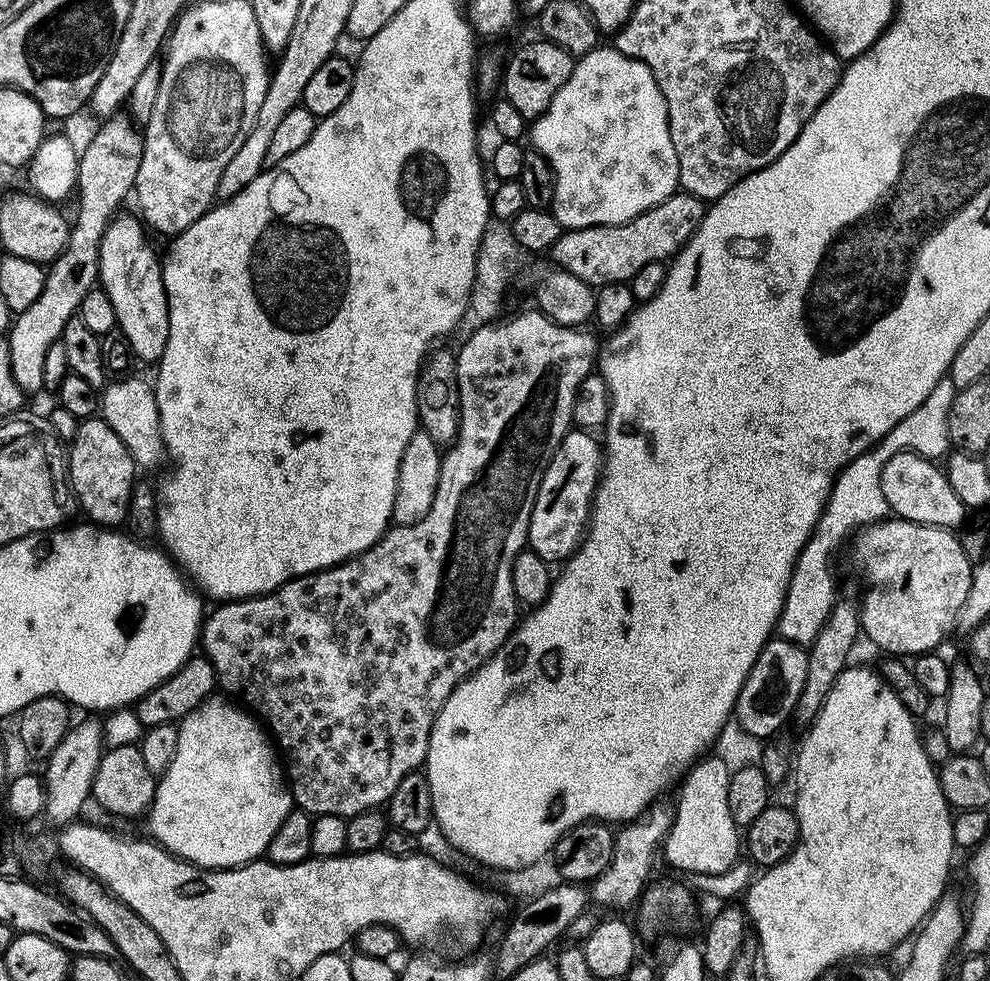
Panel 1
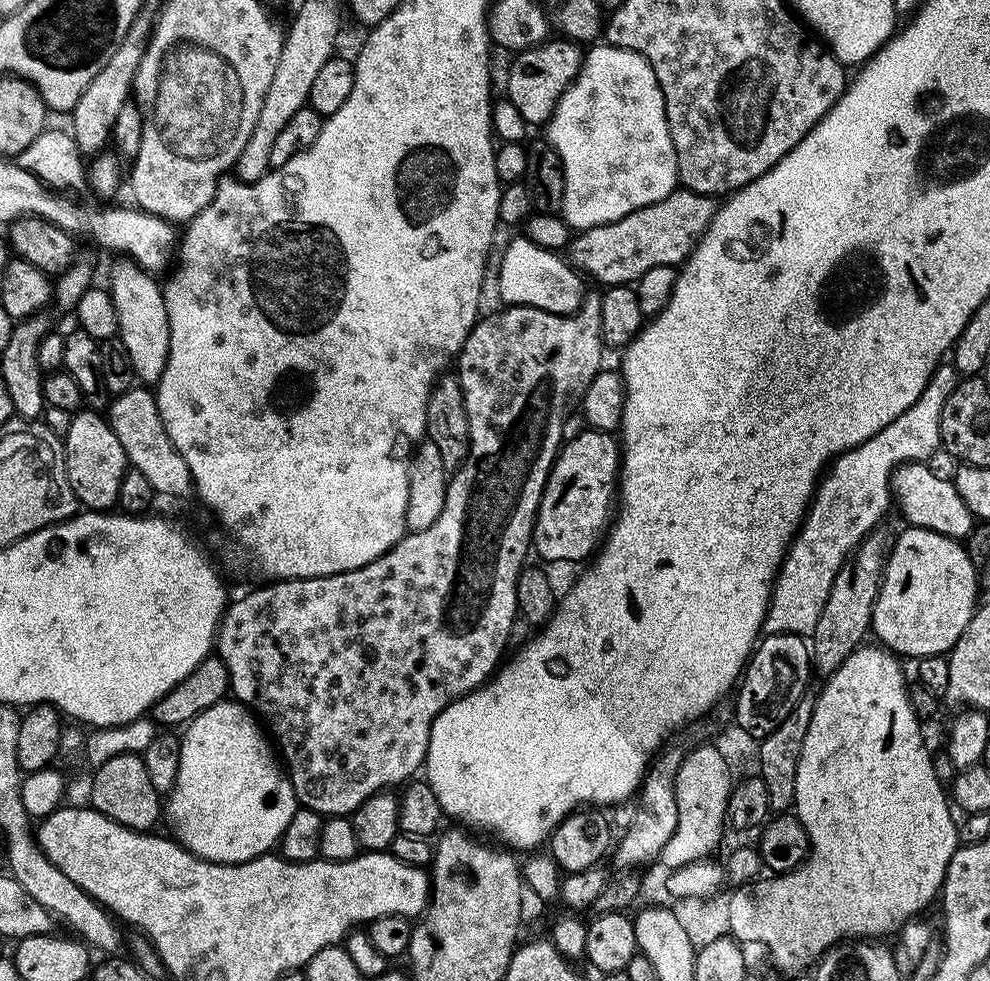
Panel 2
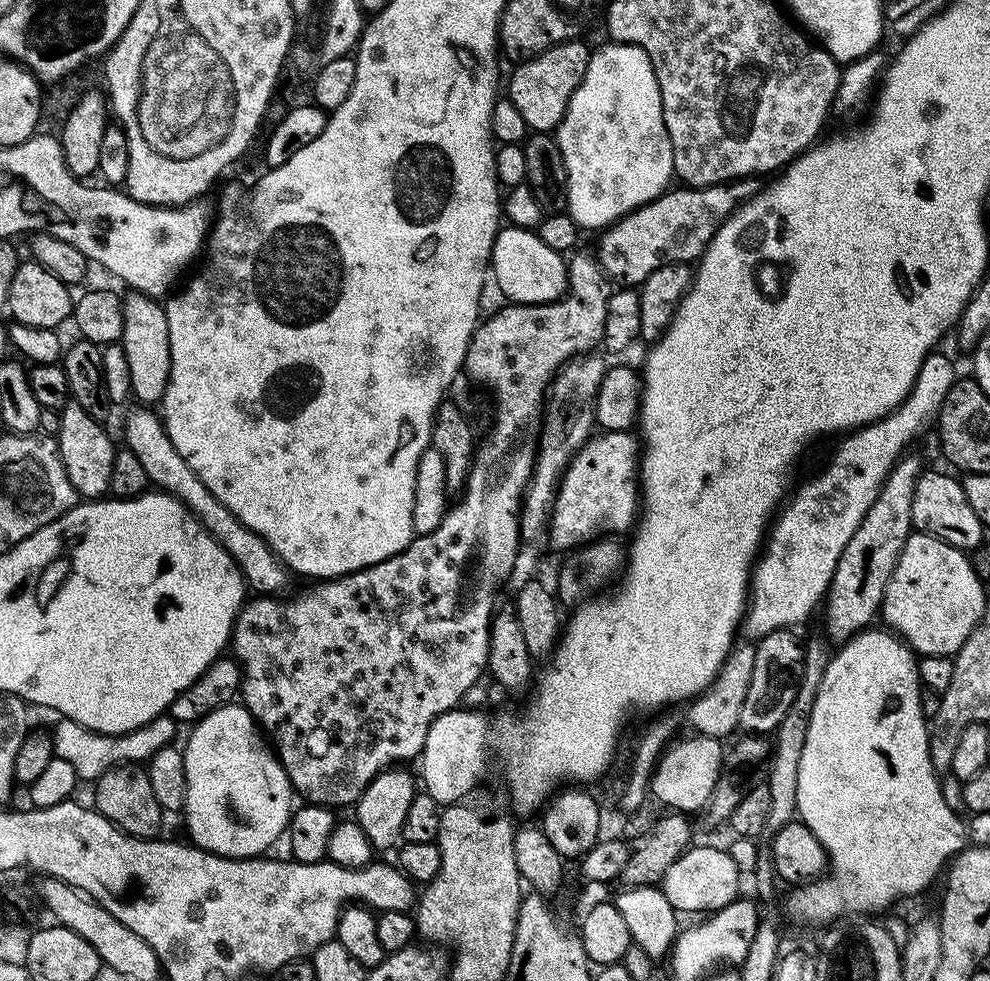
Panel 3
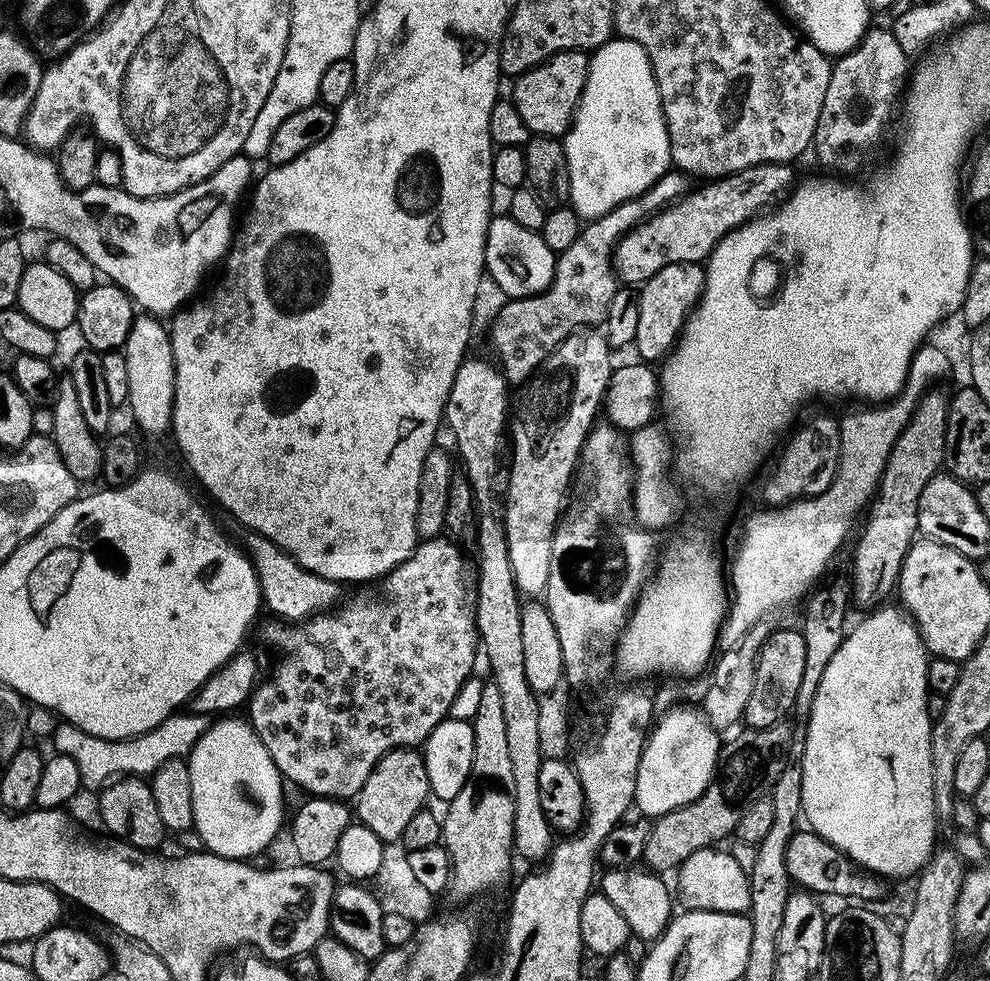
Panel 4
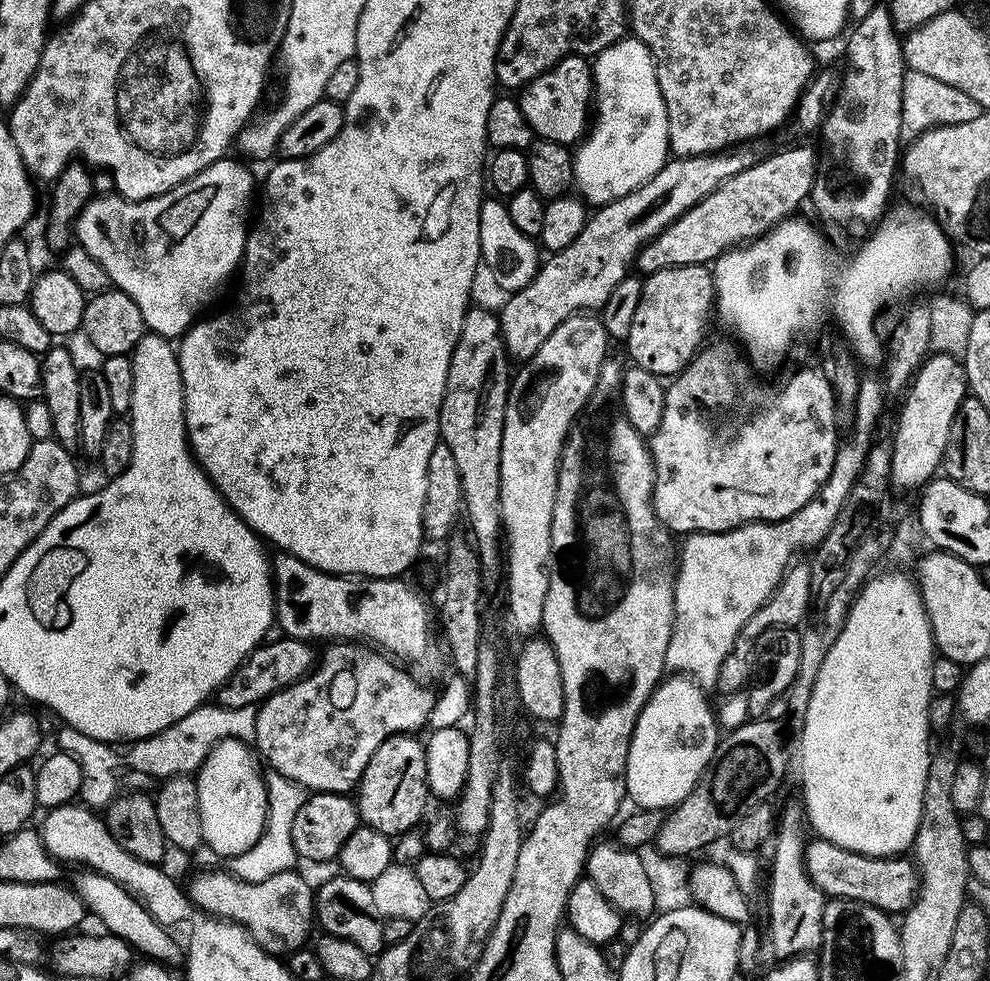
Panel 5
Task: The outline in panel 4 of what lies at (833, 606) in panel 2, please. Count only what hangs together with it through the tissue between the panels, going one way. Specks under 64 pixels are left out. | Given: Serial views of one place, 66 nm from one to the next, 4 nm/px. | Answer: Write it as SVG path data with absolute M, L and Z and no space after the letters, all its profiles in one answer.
M930 390L921 398L908 425L894 442L874 499L866 512L868 521L852 552L850 600L855 606L868 608L864 610L883 605L891 592L893 595L900 579L900 567L918 532L918 498L922 498L926 482L944 468L949 397L936 391Z

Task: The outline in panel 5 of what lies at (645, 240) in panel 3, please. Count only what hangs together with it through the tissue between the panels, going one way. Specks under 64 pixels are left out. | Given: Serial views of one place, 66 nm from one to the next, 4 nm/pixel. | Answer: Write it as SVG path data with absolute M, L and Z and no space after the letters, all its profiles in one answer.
M784 148L773 156L757 159L755 164L750 165L742 174L734 174L734 178L726 178L718 190L706 194L702 202L690 206L670 226L666 226L658 235L649 240L636 254L635 267L641 273L651 274L658 270L666 270L674 266L690 266L691 264L711 265L723 252L731 248L743 245L749 240L756 240L765 236L776 224L789 219L792 212L800 203L807 201L812 195L812 183L818 175L816 168L816 152L812 148Z

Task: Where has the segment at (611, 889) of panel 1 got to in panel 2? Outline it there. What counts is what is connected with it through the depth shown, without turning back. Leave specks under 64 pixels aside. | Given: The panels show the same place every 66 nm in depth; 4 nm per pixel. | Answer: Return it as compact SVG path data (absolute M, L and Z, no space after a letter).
M709 714L703 720L696 721L695 724L688 725L687 728L680 729L671 740L665 743L660 749L658 755L648 765L647 773L644 777L642 787L639 789L638 795L635 797L634 805L636 809L632 812L632 821L628 824L628 829L624 833L619 833L618 839L614 844L614 856L616 852L616 868L620 870L640 870L643 864L648 864L651 860L655 861L660 855L660 851L666 846L666 842L670 842L670 838L674 834L674 830L678 826L678 802L676 801L676 775L688 753L694 748L707 745L709 741L719 735L722 724L715 720L715 715Z

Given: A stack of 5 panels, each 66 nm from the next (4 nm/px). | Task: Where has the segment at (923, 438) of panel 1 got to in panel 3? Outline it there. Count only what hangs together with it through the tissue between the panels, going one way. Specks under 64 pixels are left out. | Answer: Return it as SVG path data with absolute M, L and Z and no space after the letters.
M940 350L929 352L904 401L888 416L847 433L840 449L829 458L824 473L791 493L788 508L786 504L779 509L754 565L750 599L742 621L743 635L748 635L745 637L759 638L796 626L792 624L810 619L812 611L823 605L846 542L862 526L866 510L874 506L880 487L897 460L927 430L928 423L939 417L942 402L957 378L950 357L943 356Z

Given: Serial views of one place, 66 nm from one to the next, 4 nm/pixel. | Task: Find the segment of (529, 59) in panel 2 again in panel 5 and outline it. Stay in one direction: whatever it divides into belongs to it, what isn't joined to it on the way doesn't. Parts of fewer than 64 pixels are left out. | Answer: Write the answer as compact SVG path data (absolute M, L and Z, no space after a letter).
M583 56L562 58L550 70L538 74L538 78L519 89L518 103L539 139L579 145L590 127L590 109L594 104L593 65Z

